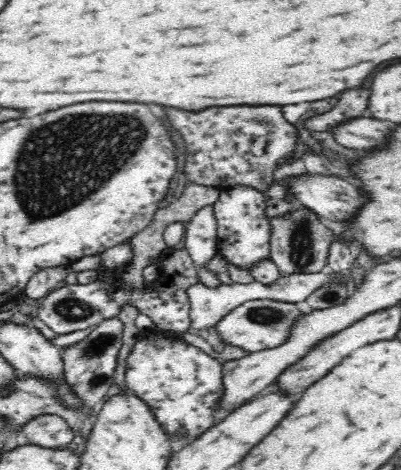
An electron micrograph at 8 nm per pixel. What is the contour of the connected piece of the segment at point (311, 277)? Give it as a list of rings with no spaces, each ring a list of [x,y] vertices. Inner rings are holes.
[[[313,272],[313,274],[283,274],[279,280],[275,280],[269,286],[263,286],[261,282],[251,282],[251,284],[231,284],[231,286],[217,286],[209,288],[205,284],[195,284],[187,288],[187,296],[191,302],[191,328],[193,330],[211,330],[215,328],[215,322],[219,322],[225,314],[229,314],[233,308],[251,302],[251,300],[271,300],[271,302],[287,302],[287,304],[299,304],[305,302],[317,288],[335,282],[337,276],[331,272]]]

